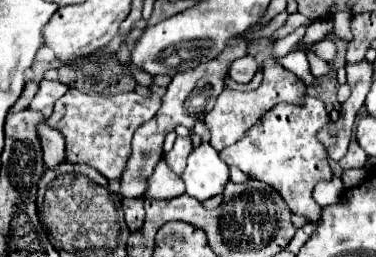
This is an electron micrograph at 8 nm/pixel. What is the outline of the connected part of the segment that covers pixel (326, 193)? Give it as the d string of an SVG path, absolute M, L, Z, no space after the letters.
M333 176L329 182L319 182L313 191L313 198L322 208L339 202L343 194L343 182Z

